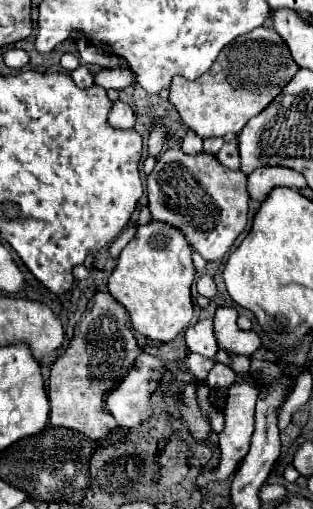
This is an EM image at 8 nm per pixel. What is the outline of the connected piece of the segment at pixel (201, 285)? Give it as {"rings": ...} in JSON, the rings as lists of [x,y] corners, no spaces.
{"rings":[[[202,274],[202,276],[196,280],[196,288],[198,288],[198,294],[202,294],[202,296],[206,296],[206,298],[214,298],[214,296],[216,296],[216,284],[214,284],[214,278],[212,278],[212,276]]]}

